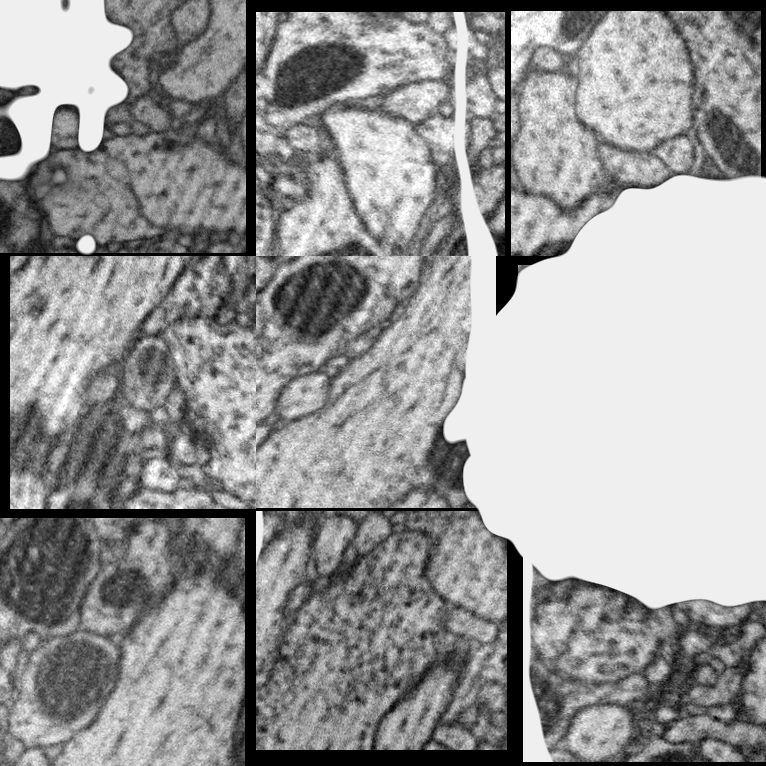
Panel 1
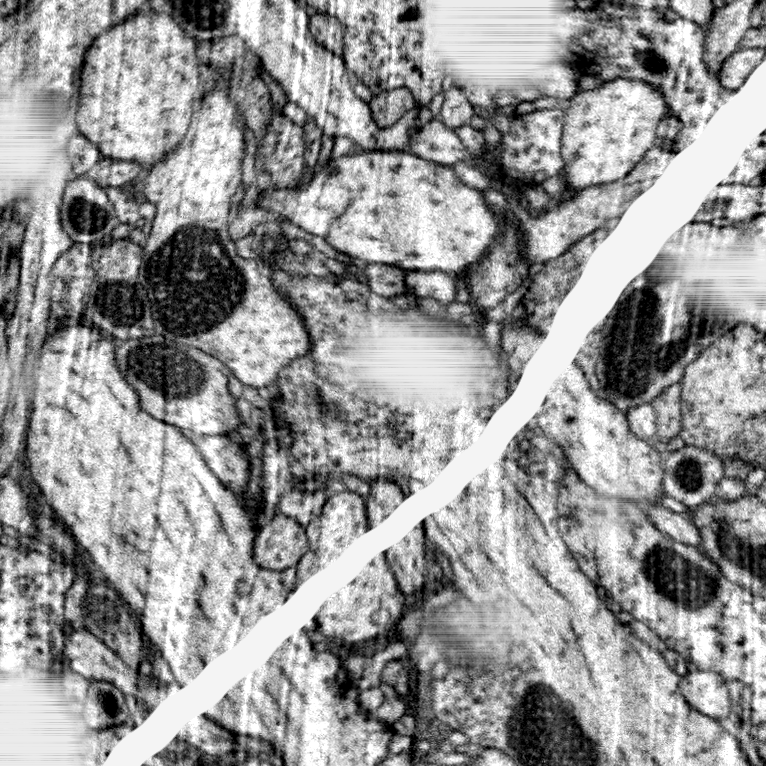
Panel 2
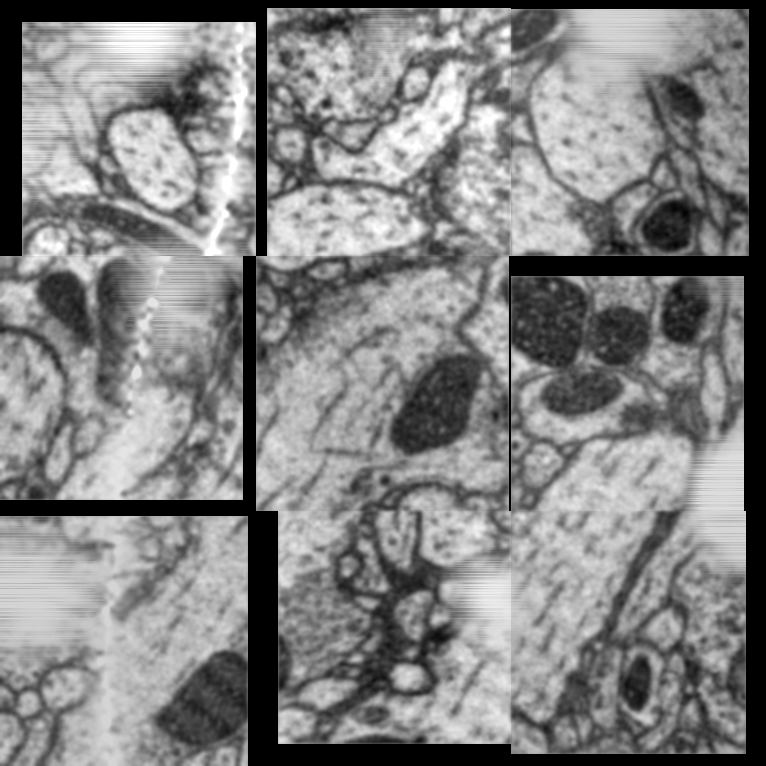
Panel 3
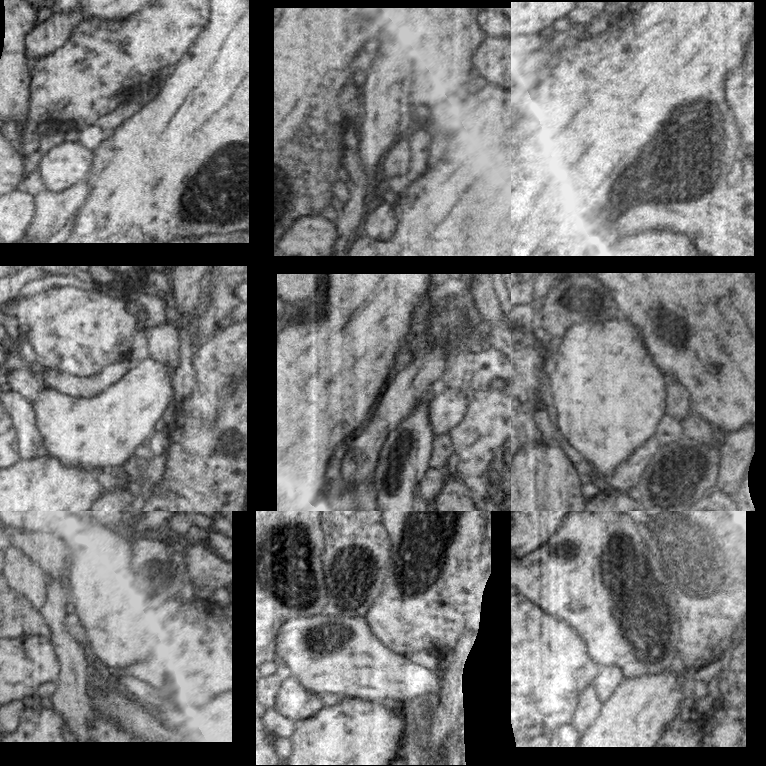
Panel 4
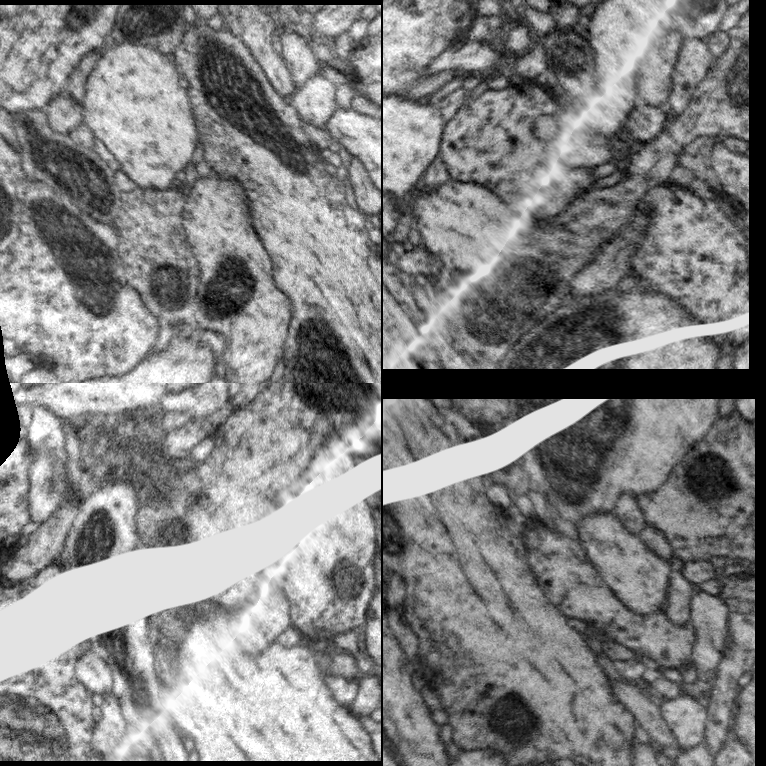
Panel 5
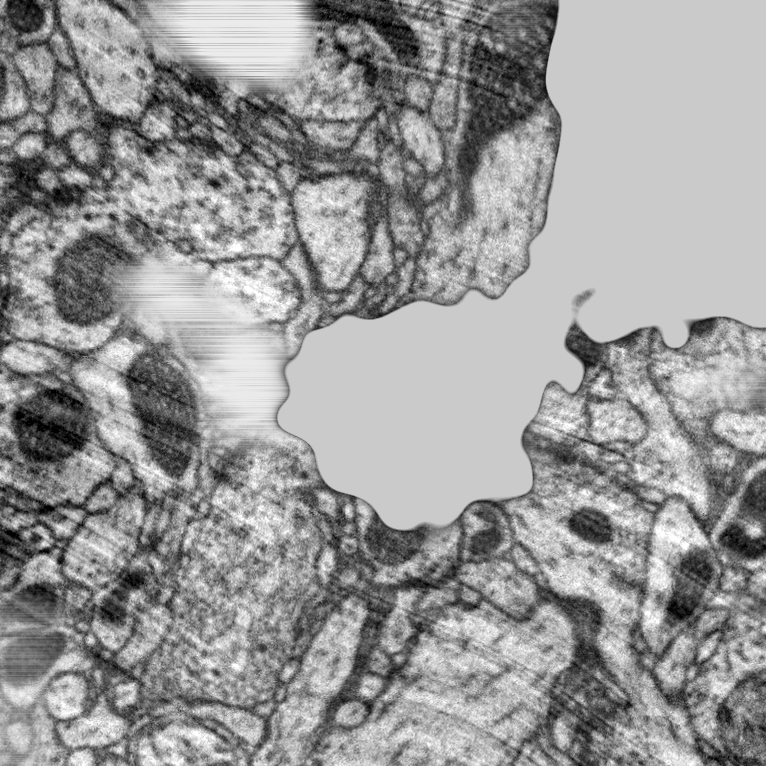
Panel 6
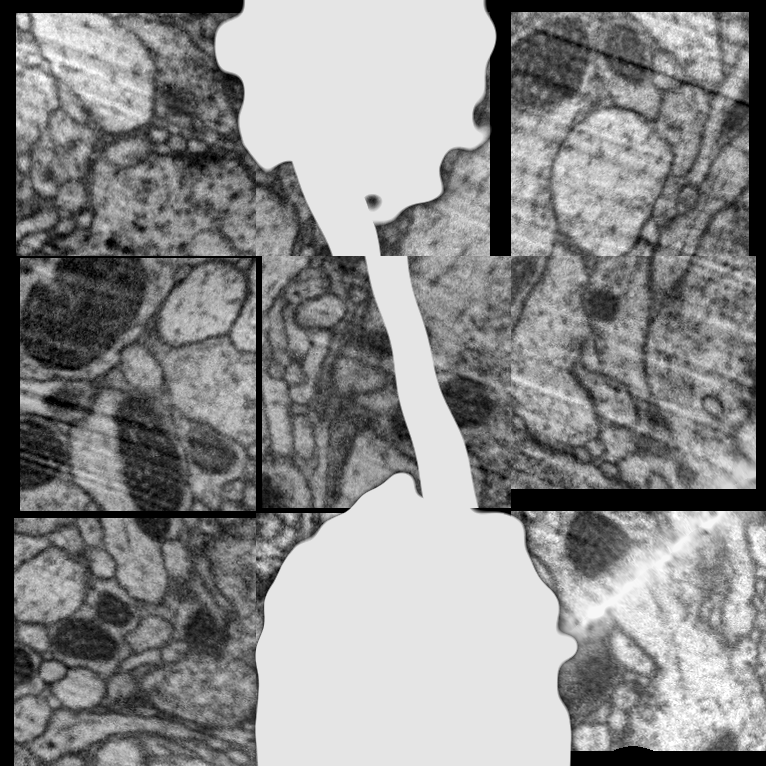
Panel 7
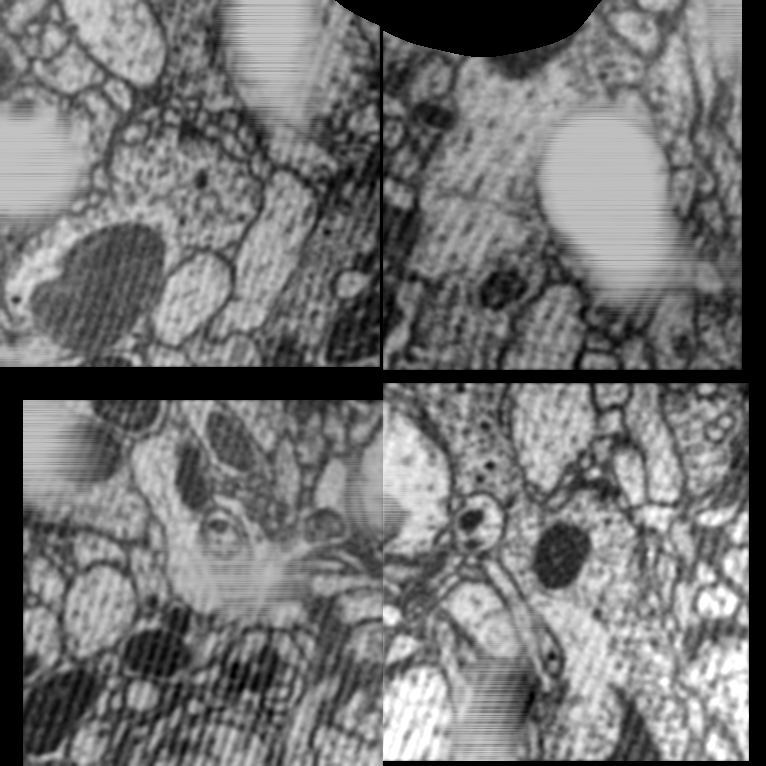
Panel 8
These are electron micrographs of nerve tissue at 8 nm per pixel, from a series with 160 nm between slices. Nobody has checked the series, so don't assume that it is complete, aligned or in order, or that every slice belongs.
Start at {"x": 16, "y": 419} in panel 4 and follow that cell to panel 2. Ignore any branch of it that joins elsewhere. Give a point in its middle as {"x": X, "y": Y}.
{"x": 456, "y": 109}

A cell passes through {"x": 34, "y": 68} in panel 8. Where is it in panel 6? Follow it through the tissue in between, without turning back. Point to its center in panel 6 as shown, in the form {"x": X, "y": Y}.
{"x": 37, "y": 64}

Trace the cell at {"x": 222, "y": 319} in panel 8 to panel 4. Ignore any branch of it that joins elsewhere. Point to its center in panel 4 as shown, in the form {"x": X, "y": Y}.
{"x": 99, "y": 432}

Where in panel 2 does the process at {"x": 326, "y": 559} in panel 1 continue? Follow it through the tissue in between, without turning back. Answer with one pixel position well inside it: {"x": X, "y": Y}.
{"x": 435, "y": 286}

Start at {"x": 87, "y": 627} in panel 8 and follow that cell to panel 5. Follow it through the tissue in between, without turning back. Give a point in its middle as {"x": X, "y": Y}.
{"x": 636, "y": 575}

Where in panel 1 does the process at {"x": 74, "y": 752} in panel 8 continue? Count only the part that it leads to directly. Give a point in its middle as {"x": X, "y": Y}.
{"x": 303, "y": 397}

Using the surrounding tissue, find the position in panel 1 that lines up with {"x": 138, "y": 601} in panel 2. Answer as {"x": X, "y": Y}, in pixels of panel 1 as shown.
{"x": 122, "y": 351}

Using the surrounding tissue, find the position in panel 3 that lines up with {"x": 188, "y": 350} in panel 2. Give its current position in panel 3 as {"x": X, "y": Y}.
{"x": 540, "y": 373}

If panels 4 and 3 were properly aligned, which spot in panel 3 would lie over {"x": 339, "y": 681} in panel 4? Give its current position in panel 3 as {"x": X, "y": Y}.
{"x": 605, "y": 433}

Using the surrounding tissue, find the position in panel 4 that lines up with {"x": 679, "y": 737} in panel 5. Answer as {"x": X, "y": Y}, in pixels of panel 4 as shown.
{"x": 66, "y": 193}

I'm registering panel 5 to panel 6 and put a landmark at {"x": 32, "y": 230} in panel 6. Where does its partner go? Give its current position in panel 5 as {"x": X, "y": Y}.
{"x": 721, "y": 219}

